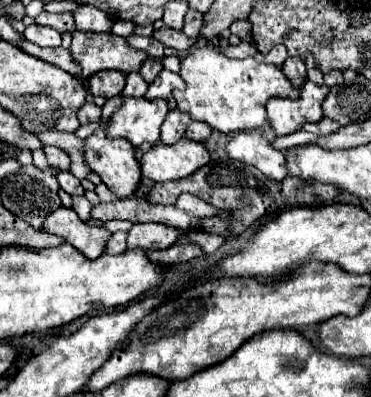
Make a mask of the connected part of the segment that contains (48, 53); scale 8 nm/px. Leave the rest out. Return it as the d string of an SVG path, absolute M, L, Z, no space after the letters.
M24 41L24 43L20 45L20 49L26 51L28 55L34 55L34 57L46 61L46 63L58 65L60 69L64 69L66 73L70 73L70 75L74 75L74 77L78 77L78 79L82 77L82 75L80 75L80 65L72 59L72 53L70 53L68 49L64 49L64 47L36 47L34 43Z

